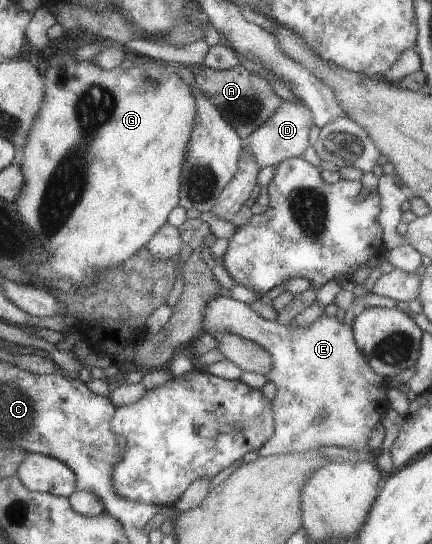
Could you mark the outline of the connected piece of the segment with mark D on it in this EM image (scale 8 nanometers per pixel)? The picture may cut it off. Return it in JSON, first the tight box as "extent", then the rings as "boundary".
{"extent":[242,99,312,167],"boundary":[[[296,99],[282,100],[276,110],[248,136],[242,139],[243,147],[261,167],[277,165],[290,157],[300,157],[308,144],[308,130],[312,128],[311,110]]]}

